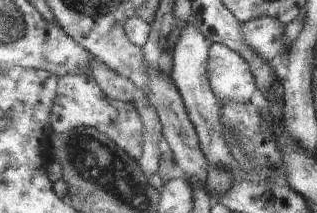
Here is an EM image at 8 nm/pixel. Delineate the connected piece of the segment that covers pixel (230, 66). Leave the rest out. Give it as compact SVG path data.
M213 43L208 70L213 89L222 105L250 102L259 89L250 63L225 44Z

